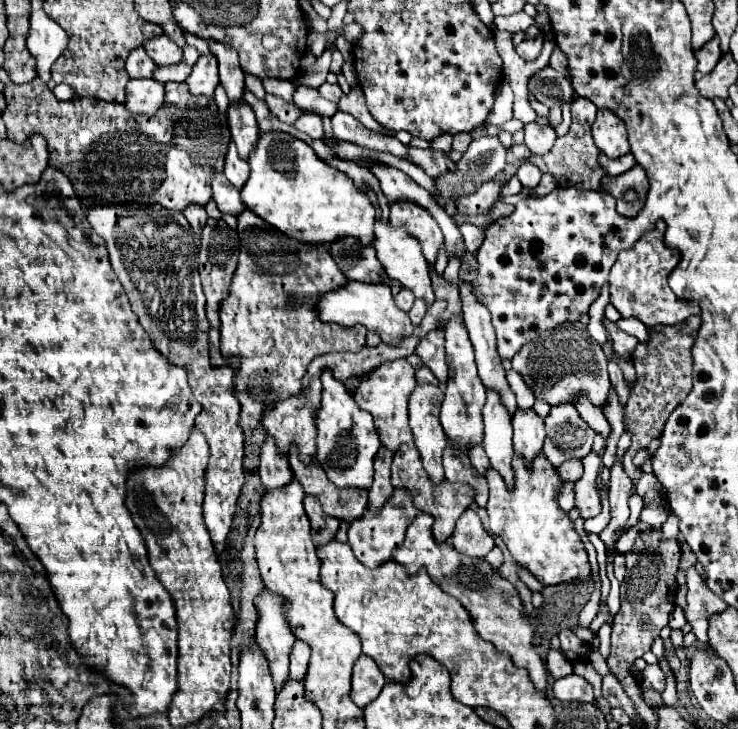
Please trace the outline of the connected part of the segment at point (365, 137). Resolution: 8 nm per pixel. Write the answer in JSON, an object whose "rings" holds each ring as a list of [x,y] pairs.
{"rings":[[[337,111],[331,117],[331,127],[337,139],[341,141],[349,141],[355,143],[359,147],[367,147],[367,149],[377,149],[377,151],[389,151],[397,157],[407,159],[407,145],[399,143],[395,137],[387,137],[383,133],[371,131],[367,127],[363,127],[353,115]]]}

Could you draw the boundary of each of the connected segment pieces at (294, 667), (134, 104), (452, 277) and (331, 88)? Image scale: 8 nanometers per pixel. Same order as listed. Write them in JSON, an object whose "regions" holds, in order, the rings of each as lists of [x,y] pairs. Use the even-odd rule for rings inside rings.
{"regions":[[[[295,641],[293,651],[291,651],[291,677],[301,679],[307,673],[307,663],[311,657],[311,649],[303,641]]],[[[129,79],[125,93],[125,107],[135,115],[155,115],[163,105],[163,83],[155,79]]],[[[461,257],[449,259],[449,265],[447,265],[447,269],[445,269],[443,277],[445,277],[449,283],[459,285],[459,267],[461,267]]],[[[323,83],[323,85],[319,87],[319,93],[321,93],[321,97],[325,97],[325,99],[329,99],[329,101],[335,101],[335,103],[343,97],[341,87],[339,87],[337,83]]]]}

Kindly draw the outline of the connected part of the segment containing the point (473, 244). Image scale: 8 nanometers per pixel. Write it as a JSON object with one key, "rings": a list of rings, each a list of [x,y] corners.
{"rings":[[[471,225],[471,233],[463,233],[465,247],[467,247],[467,251],[471,251],[471,253],[475,253],[475,251],[481,247],[483,239],[485,239],[485,229],[475,227],[475,225]]]}

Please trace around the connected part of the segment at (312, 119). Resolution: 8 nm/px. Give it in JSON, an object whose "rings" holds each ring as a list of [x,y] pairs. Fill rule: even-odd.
{"rings":[[[303,113],[297,121],[295,127],[303,133],[307,133],[311,139],[323,139],[323,119],[317,113]]]}

